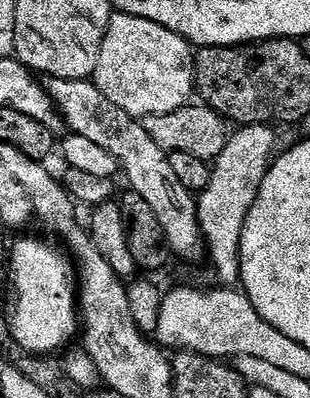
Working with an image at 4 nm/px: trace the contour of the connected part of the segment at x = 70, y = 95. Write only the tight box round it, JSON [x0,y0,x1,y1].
[48,79,207,262]

